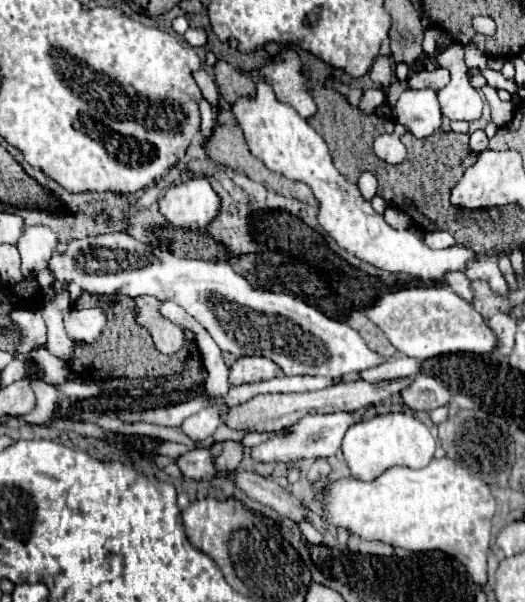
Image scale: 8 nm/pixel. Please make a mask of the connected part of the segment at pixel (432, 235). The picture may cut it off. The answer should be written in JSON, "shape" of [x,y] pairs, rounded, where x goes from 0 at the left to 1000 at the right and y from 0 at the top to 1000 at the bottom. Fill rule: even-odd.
{"shape":[[[846,382],[811,385],[808,402],[811,402],[819,412],[853,412],[853,409],[865,409],[865,395],[861,395],[853,385],[846,385]]]}

